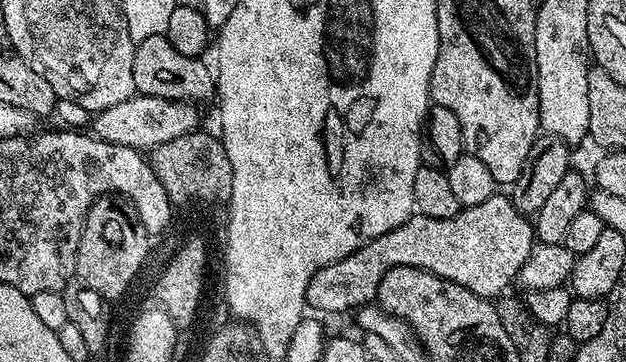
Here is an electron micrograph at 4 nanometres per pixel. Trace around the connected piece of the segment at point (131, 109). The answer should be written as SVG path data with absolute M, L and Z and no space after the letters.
M134 93L133 97L123 100L123 104L111 104L111 108L100 111L91 127L92 133L105 142L119 144L120 146L130 146L133 150L142 152L152 152L159 144L167 144L167 140L175 140L184 134L192 134L198 129L201 118L197 115L198 108L188 101L177 101L175 99L165 99L159 96L143 95Z

